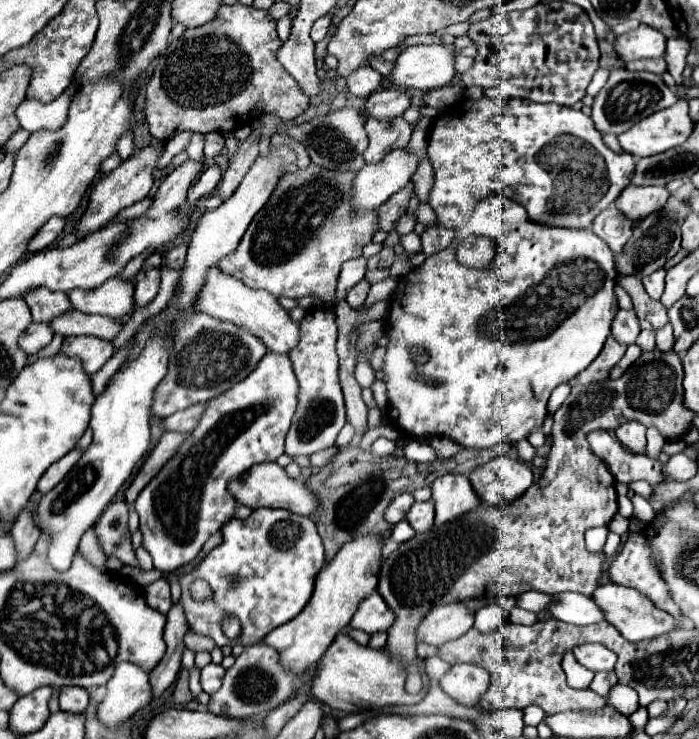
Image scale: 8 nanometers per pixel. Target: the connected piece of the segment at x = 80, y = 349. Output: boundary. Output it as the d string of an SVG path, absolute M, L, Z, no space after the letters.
M69 336L63 340L61 354L81 360L87 374L95 374L113 356L113 344L95 336Z

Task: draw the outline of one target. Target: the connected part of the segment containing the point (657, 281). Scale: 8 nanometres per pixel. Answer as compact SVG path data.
M659 268L659 270L655 270L653 274L645 276L645 278L643 278L643 286L645 286L647 294L649 294L653 300L659 300L661 294L663 294L663 288L665 288L665 270Z

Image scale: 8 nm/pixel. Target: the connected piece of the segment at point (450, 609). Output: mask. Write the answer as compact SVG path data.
M453 602L433 608L417 628L417 642L441 646L463 636L473 626L475 612L463 602Z

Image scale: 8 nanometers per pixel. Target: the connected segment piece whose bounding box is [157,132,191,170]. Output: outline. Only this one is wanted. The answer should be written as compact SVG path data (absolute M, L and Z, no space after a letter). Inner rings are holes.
M179 132L179 134L175 134L175 136L165 144L165 150L163 150L161 158L157 160L157 168L159 168L159 170L165 168L175 154L183 152L185 146L189 144L189 138L191 138L191 132Z

